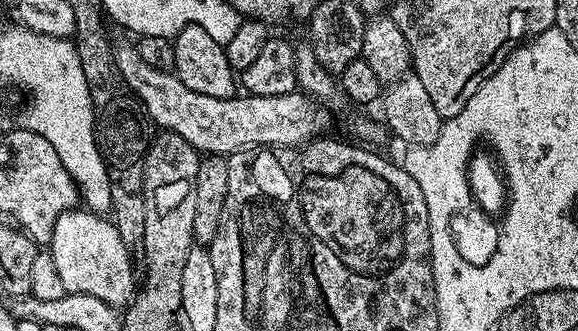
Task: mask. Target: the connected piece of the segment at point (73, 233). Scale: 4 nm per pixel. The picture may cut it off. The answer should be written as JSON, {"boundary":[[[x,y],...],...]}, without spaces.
{"boundary":[[[89,209],[65,211],[56,221],[54,232],[48,244],[48,254],[56,261],[56,271],[64,281],[67,292],[71,295],[84,293],[92,297],[100,297],[108,305],[119,309],[125,308],[136,294],[136,277],[134,281],[134,263],[132,253],[124,245],[124,237],[115,229],[113,222],[101,214]]]}

